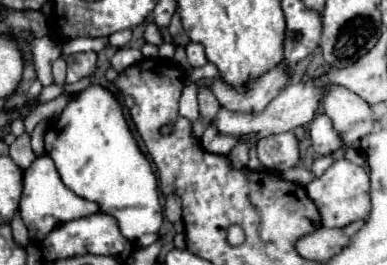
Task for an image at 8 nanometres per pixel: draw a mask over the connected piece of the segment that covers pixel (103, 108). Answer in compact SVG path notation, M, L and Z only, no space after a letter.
M90 85L76 95L60 119L46 131L44 143L46 155L52 157L64 185L78 197L98 203L102 213L110 213L134 249L158 241L164 221L158 181L126 125L120 103L108 89Z

